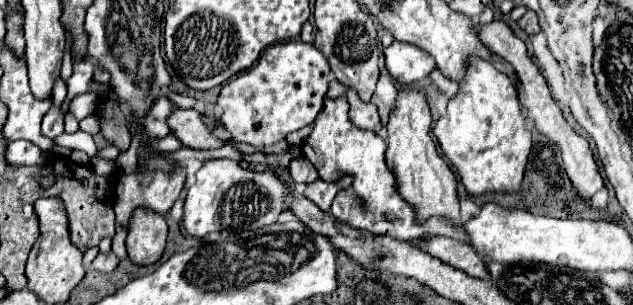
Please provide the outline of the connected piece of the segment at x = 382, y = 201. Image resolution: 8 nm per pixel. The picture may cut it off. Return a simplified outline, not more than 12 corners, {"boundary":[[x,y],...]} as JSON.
{"boundary":[[324,98],[302,154],[320,180],[352,176],[332,216],[414,240],[468,242],[464,226],[418,222],[386,164],[386,142]]}

